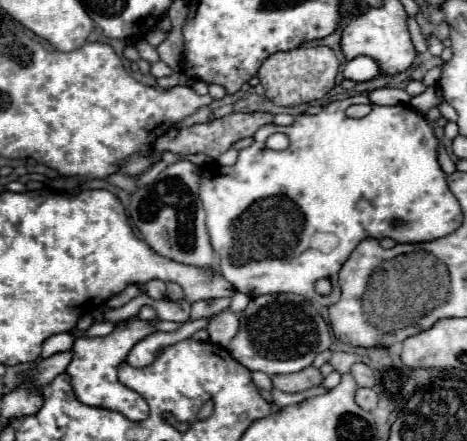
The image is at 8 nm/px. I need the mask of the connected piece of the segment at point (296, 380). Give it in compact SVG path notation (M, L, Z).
M307 367L299 373L289 373L289 375L275 375L273 377L273 385L279 389L279 391L285 391L285 393L303 393L311 387L317 387L323 383L323 375L319 369L315 367Z

